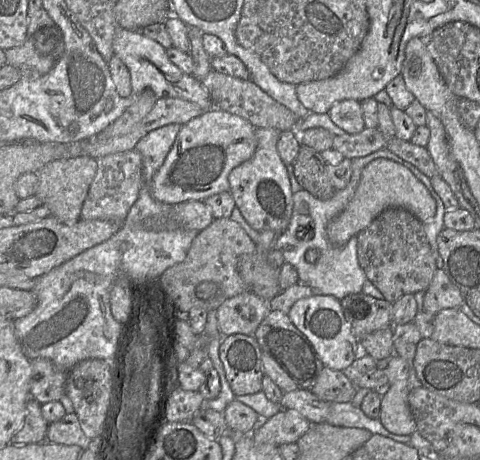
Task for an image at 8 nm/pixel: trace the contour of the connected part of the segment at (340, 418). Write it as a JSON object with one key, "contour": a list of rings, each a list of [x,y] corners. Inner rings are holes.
{"contour":[[[352,402],[331,403],[326,423],[339,427],[366,429],[372,434],[379,434],[404,444],[408,444],[411,438],[410,435],[397,435],[389,432],[379,419],[367,417],[360,407],[356,407]]]}

